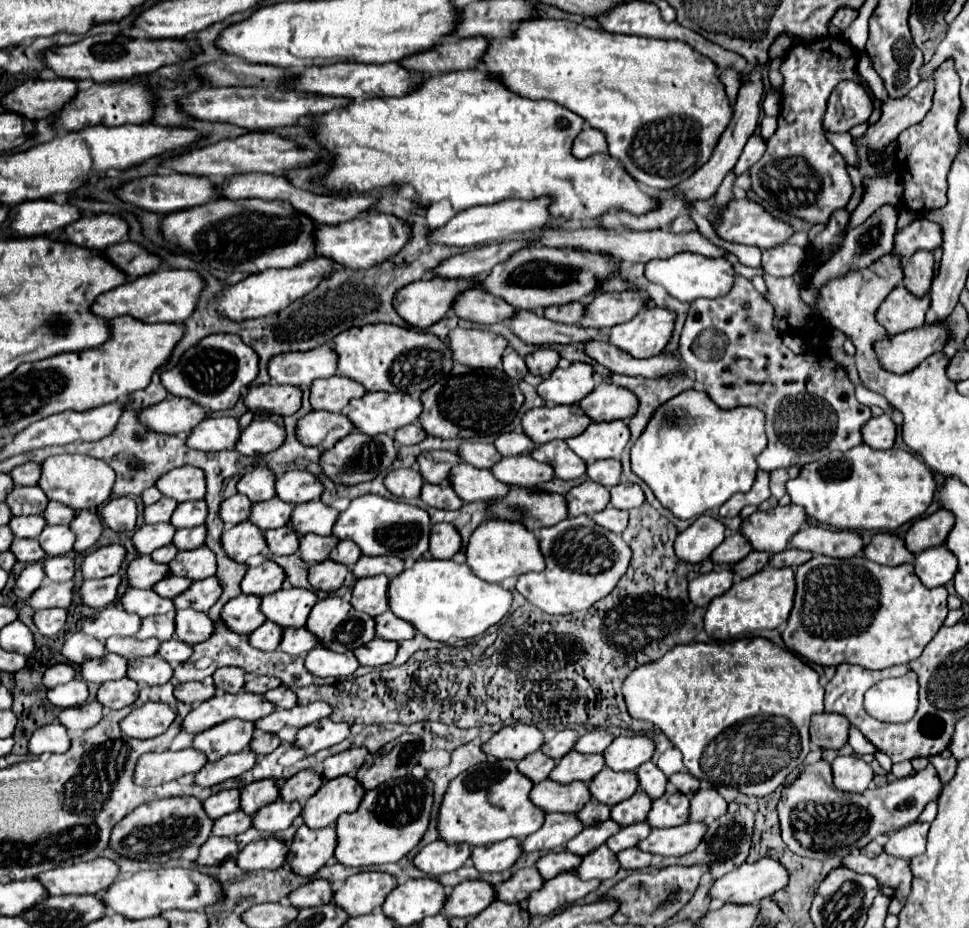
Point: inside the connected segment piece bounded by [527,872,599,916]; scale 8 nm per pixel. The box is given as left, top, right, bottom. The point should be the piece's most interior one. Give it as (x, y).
(565, 888)

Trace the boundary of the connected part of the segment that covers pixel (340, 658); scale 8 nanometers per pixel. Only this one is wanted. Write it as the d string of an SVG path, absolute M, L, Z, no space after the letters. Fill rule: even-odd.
M317 644L305 656L305 668L319 678L341 678L353 674L359 666L353 652L333 652L321 644Z

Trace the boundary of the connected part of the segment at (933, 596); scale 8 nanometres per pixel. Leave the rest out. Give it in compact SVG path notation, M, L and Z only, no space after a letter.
M819 554L795 570L795 580L795 602L781 638L789 650L819 666L859 664L869 670L883 670L895 664L907 664L921 656L923 648L939 632L947 616L949 594L945 586L933 590L925 588L915 576L911 564L899 564L891 568L869 562L863 556L837 560Z

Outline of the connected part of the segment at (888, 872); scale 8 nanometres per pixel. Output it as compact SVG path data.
M853 854L843 860L843 866L871 874L879 880L881 892L887 898L903 898L911 892L911 872L909 872L909 860L895 858L887 854L879 854L875 858L867 858L863 854Z

